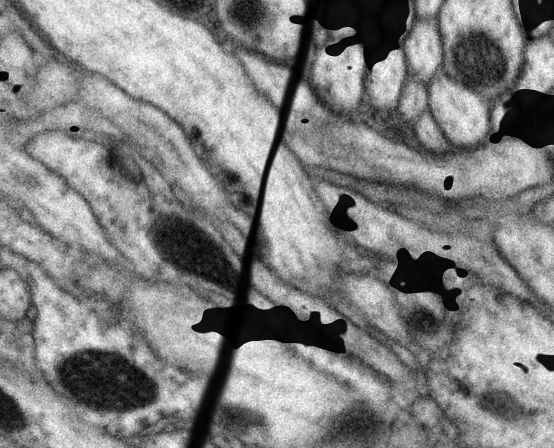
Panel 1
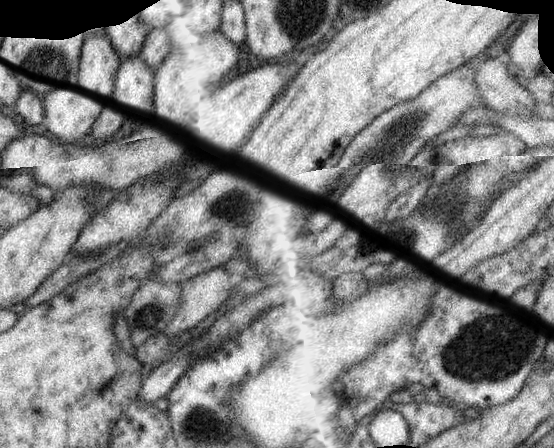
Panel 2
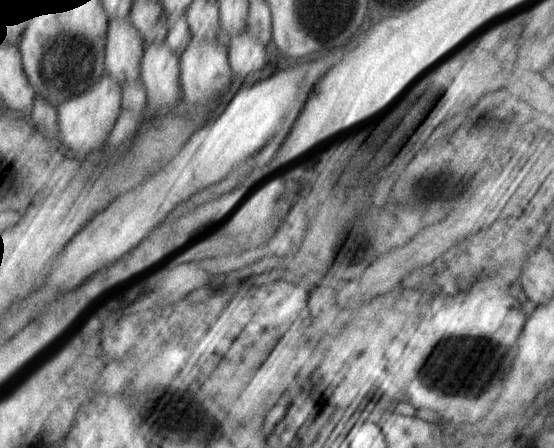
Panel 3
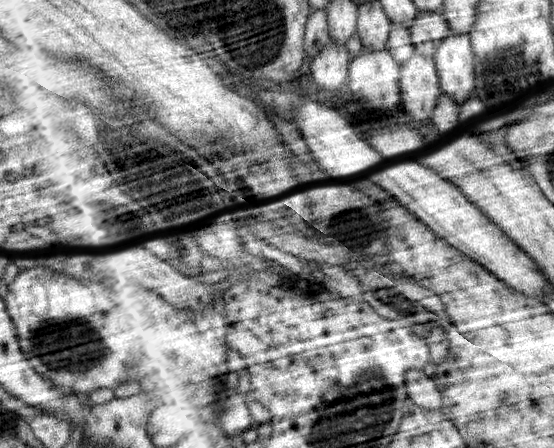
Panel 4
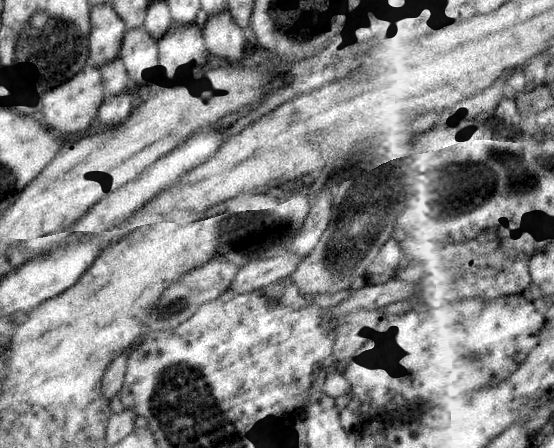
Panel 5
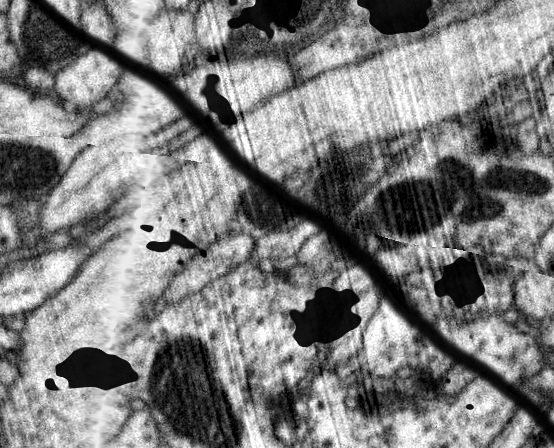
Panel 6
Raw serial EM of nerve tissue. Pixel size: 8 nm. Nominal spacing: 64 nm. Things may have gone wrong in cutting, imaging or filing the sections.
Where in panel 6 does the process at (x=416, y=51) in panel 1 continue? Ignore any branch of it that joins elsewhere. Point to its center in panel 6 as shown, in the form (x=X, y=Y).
(x=98, y=27)

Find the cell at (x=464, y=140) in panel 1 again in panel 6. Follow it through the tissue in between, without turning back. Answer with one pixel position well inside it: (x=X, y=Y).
(x=87, y=79)

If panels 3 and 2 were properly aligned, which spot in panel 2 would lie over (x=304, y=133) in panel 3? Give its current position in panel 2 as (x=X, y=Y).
(x=264, y=139)

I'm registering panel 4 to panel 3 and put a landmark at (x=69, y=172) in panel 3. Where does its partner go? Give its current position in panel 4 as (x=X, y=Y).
(x=501, y=158)

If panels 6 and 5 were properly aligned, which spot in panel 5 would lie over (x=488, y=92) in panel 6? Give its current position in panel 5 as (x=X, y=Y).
(x=491, y=85)

